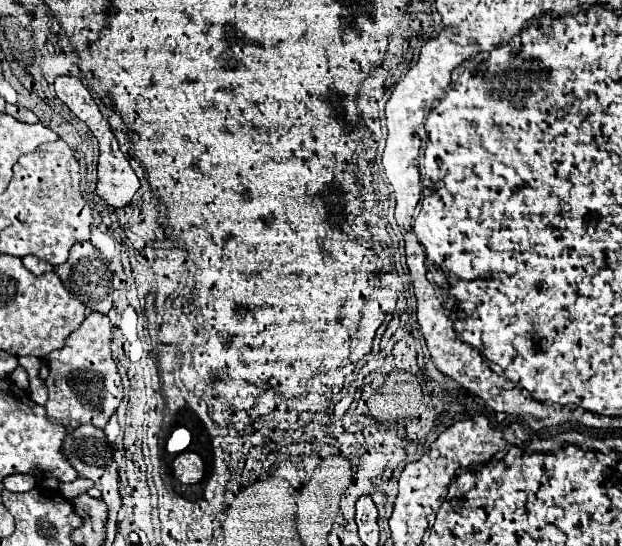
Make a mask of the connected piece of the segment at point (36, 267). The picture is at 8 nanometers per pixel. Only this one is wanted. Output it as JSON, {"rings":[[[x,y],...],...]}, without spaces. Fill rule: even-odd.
{"rings":[[[23,256],[21,260],[23,260],[23,266],[33,274],[45,274],[45,272],[53,270],[53,266],[47,260],[41,260],[37,256]]]}

